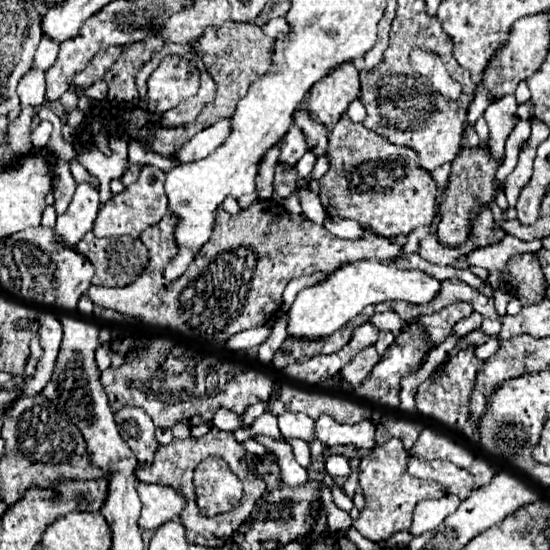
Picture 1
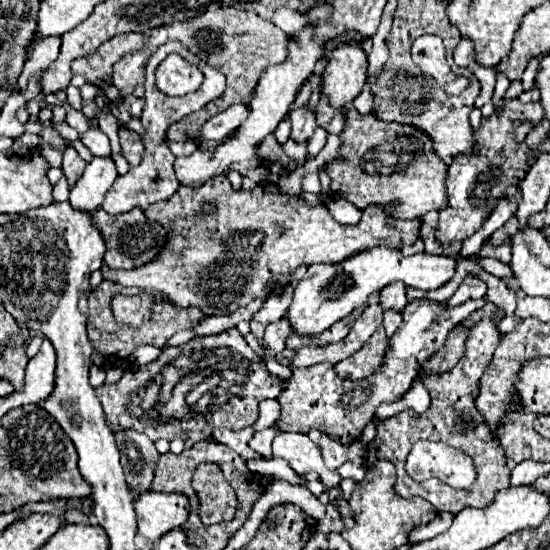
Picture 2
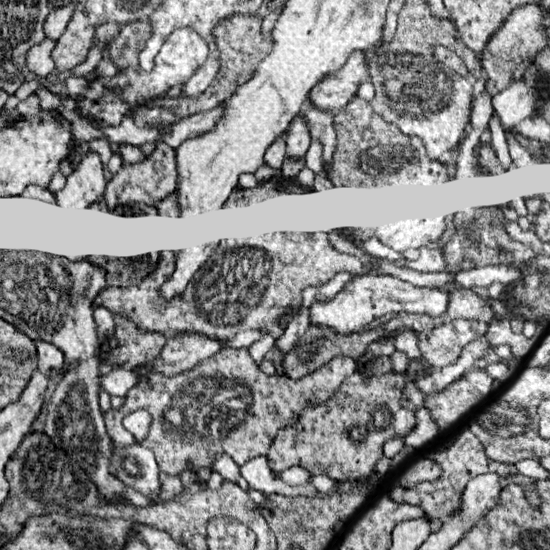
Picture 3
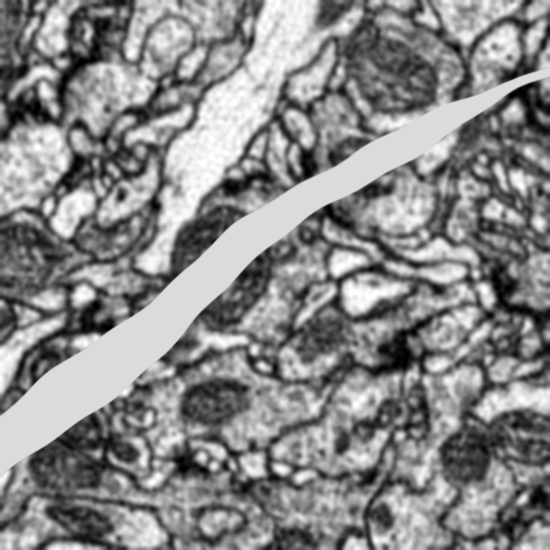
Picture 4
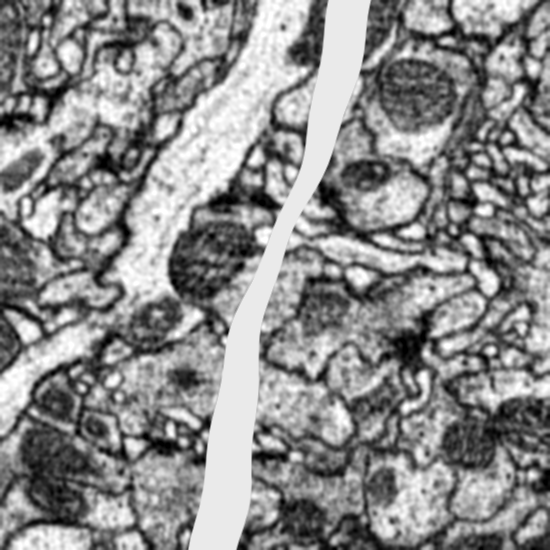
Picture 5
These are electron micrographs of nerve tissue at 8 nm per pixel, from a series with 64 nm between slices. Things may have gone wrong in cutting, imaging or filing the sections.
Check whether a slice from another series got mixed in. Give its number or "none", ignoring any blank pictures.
none

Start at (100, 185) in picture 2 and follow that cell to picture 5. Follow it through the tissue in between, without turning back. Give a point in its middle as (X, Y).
(50, 208)

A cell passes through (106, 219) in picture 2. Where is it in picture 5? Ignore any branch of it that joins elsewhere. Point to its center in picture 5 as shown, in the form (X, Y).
(93, 252)

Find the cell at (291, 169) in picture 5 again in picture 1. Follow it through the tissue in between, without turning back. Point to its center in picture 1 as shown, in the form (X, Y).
(304, 167)

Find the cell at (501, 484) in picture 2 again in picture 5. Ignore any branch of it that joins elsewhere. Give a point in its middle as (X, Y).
(486, 475)

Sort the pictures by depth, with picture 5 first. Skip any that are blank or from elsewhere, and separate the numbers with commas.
5, 4, 3, 1, 2

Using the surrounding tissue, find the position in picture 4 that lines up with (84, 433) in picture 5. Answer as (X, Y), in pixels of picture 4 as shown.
(105, 453)

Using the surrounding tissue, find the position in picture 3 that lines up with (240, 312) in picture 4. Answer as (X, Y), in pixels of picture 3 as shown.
(236, 313)

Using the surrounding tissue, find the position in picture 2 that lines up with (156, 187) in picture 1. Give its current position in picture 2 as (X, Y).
(164, 169)

